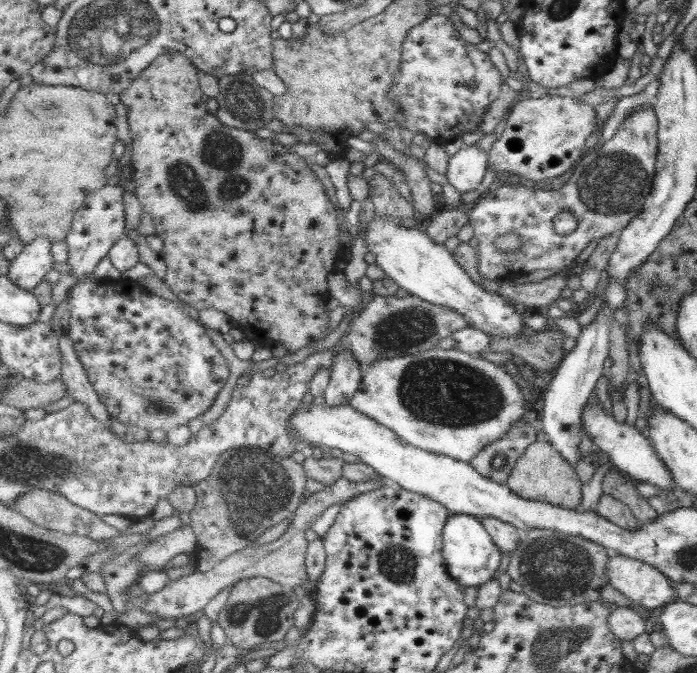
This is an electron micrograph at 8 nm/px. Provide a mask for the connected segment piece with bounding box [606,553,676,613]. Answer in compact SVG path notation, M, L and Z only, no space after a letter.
M610 553L606 566L608 583L653 613L676 598L672 580L650 564L616 553L611 557Z

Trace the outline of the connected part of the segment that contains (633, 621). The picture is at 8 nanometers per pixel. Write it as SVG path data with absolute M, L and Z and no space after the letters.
M614 606L608 617L608 626L616 638L631 641L644 633L647 621L651 620L645 620L635 608Z

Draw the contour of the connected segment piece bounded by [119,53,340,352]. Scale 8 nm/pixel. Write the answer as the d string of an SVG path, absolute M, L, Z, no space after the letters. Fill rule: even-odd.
M180 53L160 55L129 83L128 89L119 93L121 103L128 110L129 133L132 137L130 180L136 182L134 193L140 201L143 212L147 212L153 218L156 227L154 235L162 239L165 245L159 253L167 267L163 281L184 304L197 310L214 308L224 312L246 338L257 341L260 346L272 349L280 342L288 352L296 352L300 348L306 348L310 342L326 337L329 333L329 312L326 308L326 301L329 299L327 280L328 274L334 272L335 258L340 250L340 228L336 209L326 196L324 185L312 171L309 160L294 153L290 147L283 147L274 139L263 139L253 132L224 126L215 114L210 113L206 106L206 98L199 87L197 71L193 62Z

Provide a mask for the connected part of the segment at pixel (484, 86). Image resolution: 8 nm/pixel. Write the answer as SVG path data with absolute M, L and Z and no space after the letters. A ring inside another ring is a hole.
M432 15L414 26L401 46L401 75L391 86L389 96L399 109L393 120L414 134L425 134L428 138L454 140L466 132L481 130L482 118L490 103L496 100L503 78L492 63L487 52L478 50L472 43L463 40L445 15Z

